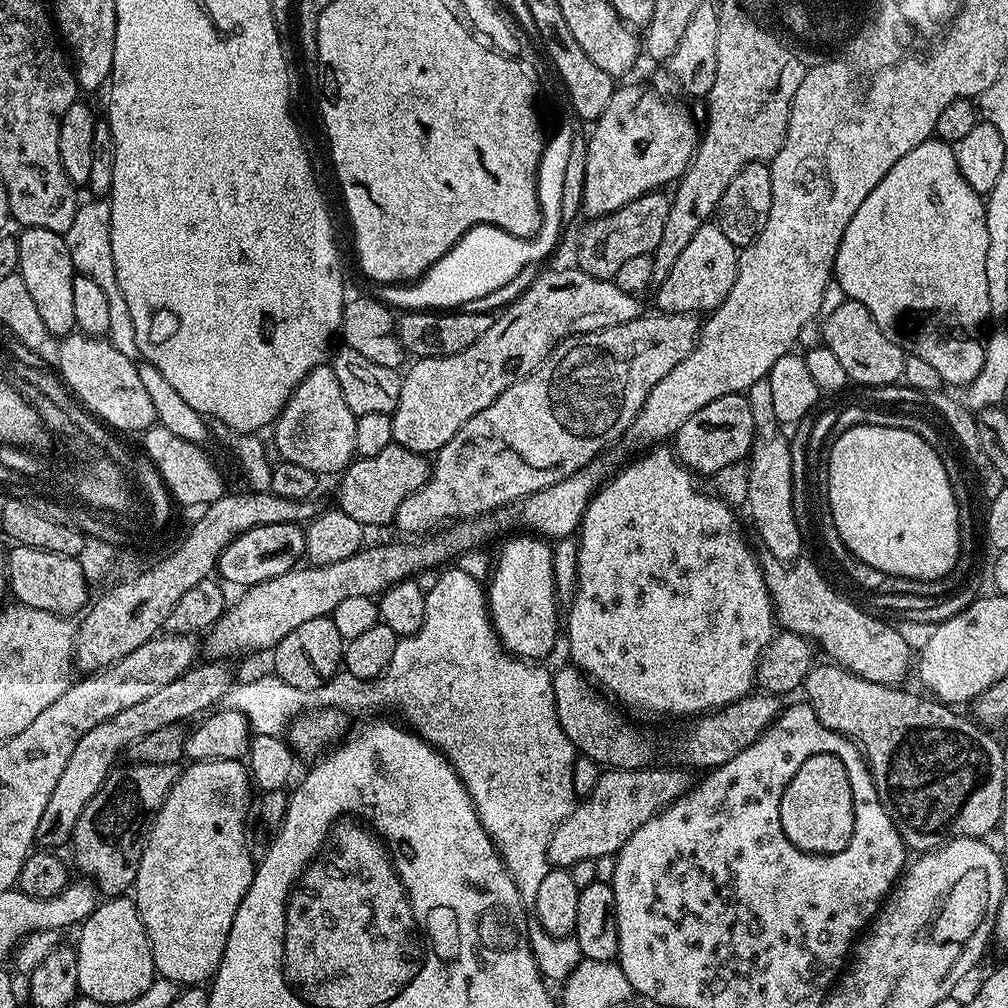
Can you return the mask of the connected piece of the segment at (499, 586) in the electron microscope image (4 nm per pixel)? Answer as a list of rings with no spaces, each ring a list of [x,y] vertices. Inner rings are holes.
[[[535,534],[512,536],[500,548],[500,557],[495,557],[491,565],[490,579],[486,584],[486,601],[488,614],[492,618],[492,626],[500,637],[505,651],[513,656],[529,662],[543,661],[543,656],[552,652],[556,644],[556,598],[558,591],[555,580],[553,562],[553,545],[547,539]]]

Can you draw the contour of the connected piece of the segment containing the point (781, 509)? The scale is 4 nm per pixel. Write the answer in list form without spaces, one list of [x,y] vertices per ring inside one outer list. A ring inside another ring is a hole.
[[[761,435],[752,445],[749,470],[749,490],[746,511],[752,515],[752,524],[764,543],[767,555],[785,562],[792,562],[801,555],[798,522],[794,514],[792,489],[792,446],[787,435]]]

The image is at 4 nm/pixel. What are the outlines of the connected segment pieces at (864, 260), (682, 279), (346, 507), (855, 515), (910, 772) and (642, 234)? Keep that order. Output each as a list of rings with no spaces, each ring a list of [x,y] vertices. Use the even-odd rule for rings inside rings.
[[[929,138],[918,146],[914,146],[914,150],[910,150],[910,154],[902,154],[902,158],[898,158],[898,162],[894,162],[890,174],[886,174],[886,178],[882,178],[882,182],[878,182],[878,186],[874,186],[874,190],[870,190],[870,194],[866,194],[866,202],[862,202],[862,206],[858,206],[858,211],[854,213],[854,218],[850,218],[850,226],[846,226],[846,230],[842,234],[842,242],[836,251],[834,280],[835,283],[842,286],[845,297],[862,302],[862,306],[866,306],[866,310],[870,310],[874,322],[878,322],[881,330],[894,343],[899,344],[907,355],[917,356],[930,362],[930,366],[934,366],[934,370],[938,370],[941,381],[945,385],[967,386],[974,378],[978,378],[978,374],[982,370],[986,343],[984,323],[992,316],[990,286],[986,286],[986,249],[990,246],[990,234],[986,230],[987,213],[985,197],[981,193],[975,192],[970,186],[970,182],[966,182],[966,178],[962,178],[962,170],[958,170],[955,147],[946,140]]]
[[[715,223],[704,224],[694,238],[678,254],[678,262],[666,274],[666,282],[662,282],[656,289],[656,304],[661,313],[686,312],[689,314],[711,314],[721,302],[730,294],[730,286],[734,286],[736,277],[736,261],[738,248],[722,234],[722,230]]]
[[[394,442],[386,446],[386,450],[374,454],[374,458],[361,456],[353,459],[344,469],[339,477],[341,480],[338,507],[350,514],[350,518],[354,518],[354,522],[359,524],[391,525],[396,519],[398,506],[402,506],[402,502],[406,502],[406,498],[410,498],[414,490],[418,490],[427,482],[429,471],[429,461],[421,453],[406,450]]]
[[[858,425],[854,429],[847,430],[841,437],[831,441],[832,453],[828,456],[828,480],[829,510],[834,518],[834,526],[842,538],[842,542],[856,557],[874,570],[882,570],[885,577],[901,576],[903,579],[912,580],[941,580],[955,567],[961,559],[960,534],[959,534],[959,510],[955,502],[952,489],[953,477],[946,474],[946,468],[942,464],[942,458],[930,447],[919,432],[911,432],[905,428],[883,428],[876,425]]]
[[[835,662],[815,663],[806,674],[802,685],[802,692],[805,692],[807,703],[812,705],[814,714],[822,722],[822,726],[826,726],[835,732],[841,732],[843,736],[855,742],[864,759],[868,762],[868,769],[872,775],[872,781],[876,787],[878,798],[882,802],[884,809],[892,815],[896,821],[896,828],[900,831],[900,837],[904,843],[905,849],[911,850],[913,853],[923,854],[938,848],[942,844],[947,844],[949,840],[957,840],[958,838],[984,838],[989,834],[995,833],[1000,823],[1000,815],[1006,806],[1004,800],[1004,752],[1000,749],[1000,744],[991,736],[987,727],[981,726],[975,719],[967,720],[964,716],[959,716],[955,707],[941,704],[935,698],[929,698],[927,695],[919,696],[916,692],[907,692],[907,687],[893,686],[890,684],[879,684],[878,682],[870,682],[861,676],[855,676],[853,672],[846,668],[840,667]]]
[[[660,190],[647,192],[645,196],[639,196],[634,202],[610,214],[589,219],[576,244],[575,267],[594,278],[612,280],[630,258],[651,256],[658,242],[662,242],[662,230],[666,230],[666,218],[672,205],[671,199],[664,194]]]

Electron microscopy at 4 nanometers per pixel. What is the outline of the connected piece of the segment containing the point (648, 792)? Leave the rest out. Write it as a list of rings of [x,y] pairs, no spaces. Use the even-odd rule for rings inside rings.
[[[645,766],[628,771],[605,771],[600,777],[598,786],[594,786],[592,793],[583,797],[576,807],[572,809],[571,814],[560,823],[558,830],[554,830],[548,847],[549,865],[571,869],[574,862],[582,862],[583,860],[596,861],[603,856],[615,856],[620,847],[630,838],[630,834],[634,834],[640,826],[650,822],[652,816],[657,816],[663,808],[668,808],[679,796],[684,795],[693,787],[694,779],[692,780],[690,774],[692,772],[685,770],[683,767],[680,767],[681,769],[652,767]]]

